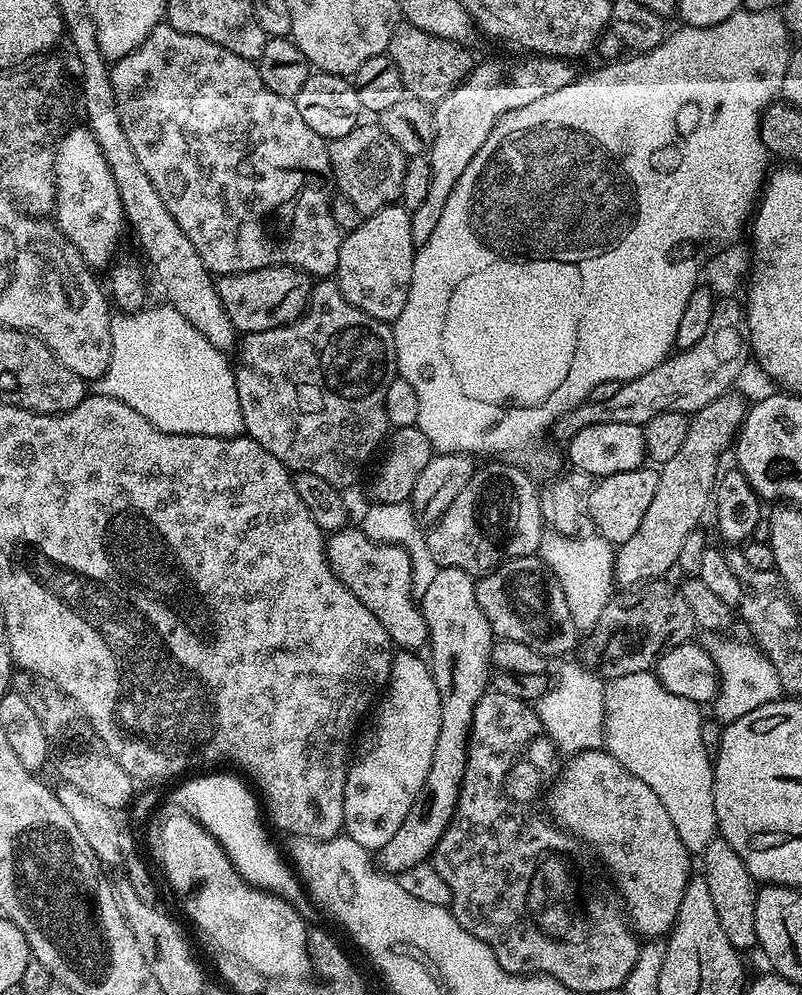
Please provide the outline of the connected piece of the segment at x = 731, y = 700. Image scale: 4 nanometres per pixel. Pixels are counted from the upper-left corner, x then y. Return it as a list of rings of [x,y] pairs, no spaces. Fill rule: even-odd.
[[[712,634],[707,637],[706,647],[716,663],[716,673],[720,676],[720,691],[717,692],[714,701],[716,713],[715,719],[721,725],[732,724],[742,714],[750,714],[750,710],[758,710],[758,706],[766,706],[766,702],[774,702],[781,699],[782,689],[778,670],[759,648],[751,643],[739,644],[736,640],[724,640],[723,635]]]

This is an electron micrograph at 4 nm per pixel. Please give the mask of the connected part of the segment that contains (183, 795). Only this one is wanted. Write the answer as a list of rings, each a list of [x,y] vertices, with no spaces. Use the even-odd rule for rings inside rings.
[[[204,774],[193,775],[196,776],[193,780],[186,781],[180,789],[175,790],[174,797],[188,809],[191,817],[196,818],[220,843],[245,884],[251,884],[253,888],[263,888],[274,896],[280,896],[299,916],[311,917],[314,905],[309,900],[296,872],[289,867],[286,860],[284,865],[279,850],[272,845],[257,793],[239,775],[236,775],[237,777],[200,775]]]

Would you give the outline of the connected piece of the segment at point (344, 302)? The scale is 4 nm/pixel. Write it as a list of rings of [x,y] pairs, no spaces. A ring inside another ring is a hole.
[[[324,278],[313,287],[312,297],[308,299],[308,307],[304,309],[304,315],[300,319],[292,324],[283,324],[270,330],[249,332],[243,337],[243,340],[238,348],[238,352],[240,350],[240,365],[237,363],[234,371],[238,402],[244,419],[244,432],[251,440],[258,442],[266,450],[270,450],[270,454],[274,454],[274,458],[282,461],[293,473],[318,474],[318,478],[326,478],[326,482],[330,482],[335,488],[341,490],[347,490],[351,484],[358,483],[360,475],[364,472],[364,467],[368,464],[368,459],[372,455],[375,457],[381,451],[390,432],[390,425],[386,418],[386,389],[390,386],[390,382],[397,379],[398,376],[396,347],[391,327],[385,321],[370,318],[370,314],[358,310],[358,306],[354,306],[344,297],[340,287],[336,285],[335,279]]]

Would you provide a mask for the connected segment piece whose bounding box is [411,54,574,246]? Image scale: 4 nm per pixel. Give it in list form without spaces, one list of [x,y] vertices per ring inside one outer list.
[[[539,54],[527,58],[529,60],[508,65],[477,63],[468,77],[435,105],[434,138],[427,153],[432,171],[430,191],[422,201],[422,206],[411,209],[413,244],[423,246],[430,234],[434,234],[434,226],[438,226],[438,218],[442,218],[446,198],[450,198],[458,178],[462,178],[462,170],[470,166],[470,158],[482,150],[482,142],[490,138],[490,130],[500,117],[510,110],[530,106],[530,102],[538,102],[538,98],[554,94],[554,90],[562,90],[562,86],[572,83],[574,73],[567,59]]]

